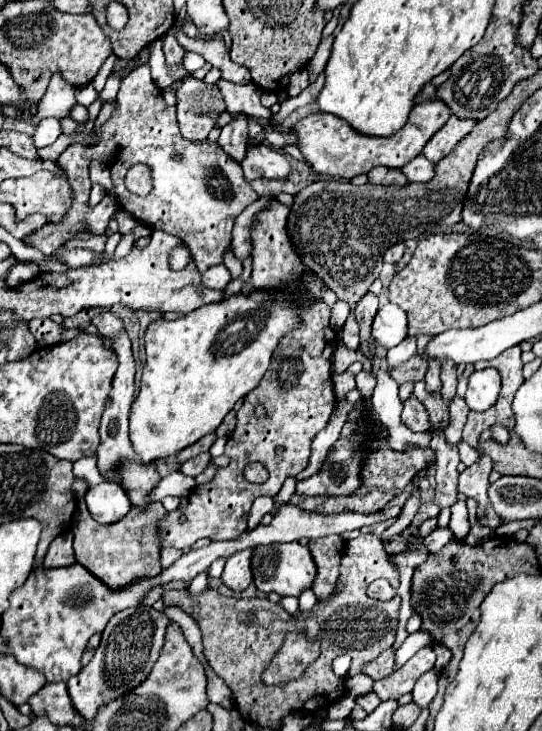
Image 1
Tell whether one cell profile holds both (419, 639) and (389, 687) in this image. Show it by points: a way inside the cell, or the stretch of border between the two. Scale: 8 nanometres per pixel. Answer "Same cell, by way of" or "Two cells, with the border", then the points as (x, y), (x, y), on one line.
Two cells, with the border (394, 671), (398, 671), (411, 657), (413, 657), (413, 655), (415, 655), (415, 653), (418, 653), (421, 649), (424, 649), (428, 646), (432, 646)

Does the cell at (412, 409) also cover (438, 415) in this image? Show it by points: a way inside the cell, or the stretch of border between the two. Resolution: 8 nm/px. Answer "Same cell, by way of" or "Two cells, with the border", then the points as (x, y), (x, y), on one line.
Two cells, with the border (413, 394), (425, 406), (425, 409), (427, 410), (428, 418), (430, 421), (430, 429), (428, 430), (428, 432)

